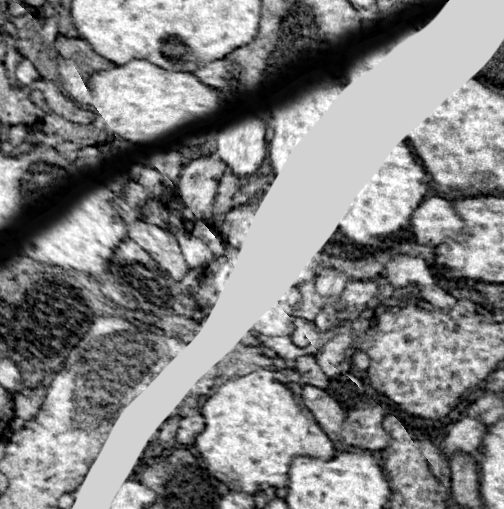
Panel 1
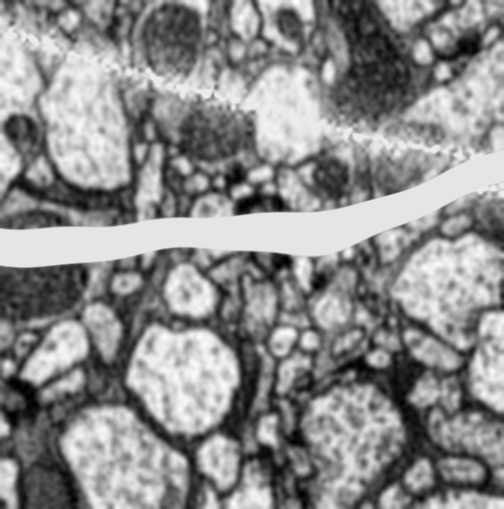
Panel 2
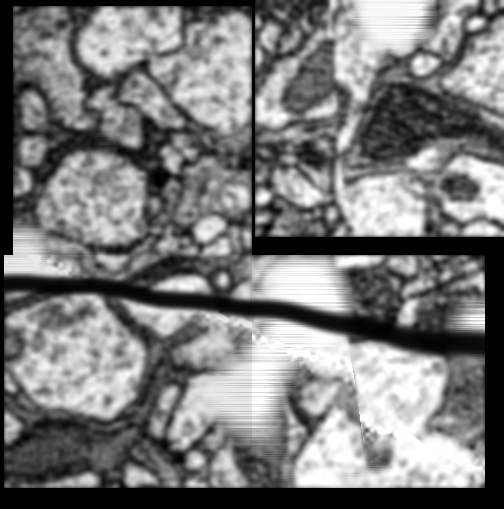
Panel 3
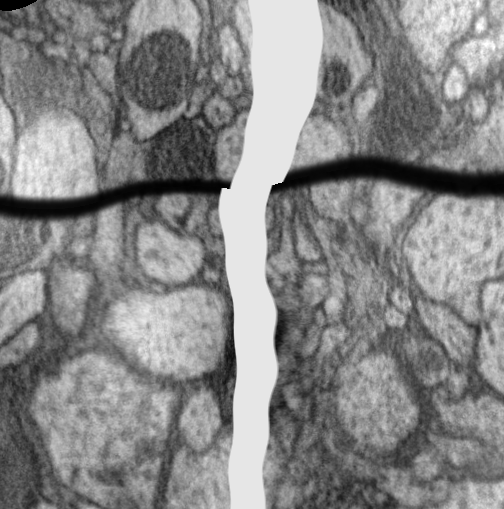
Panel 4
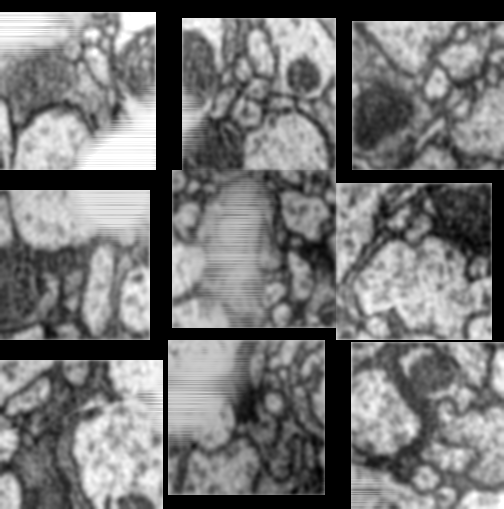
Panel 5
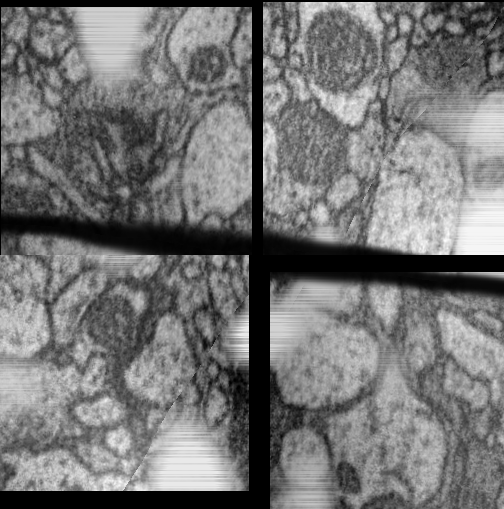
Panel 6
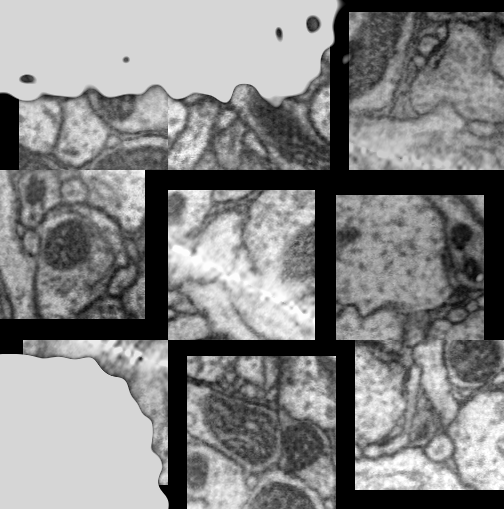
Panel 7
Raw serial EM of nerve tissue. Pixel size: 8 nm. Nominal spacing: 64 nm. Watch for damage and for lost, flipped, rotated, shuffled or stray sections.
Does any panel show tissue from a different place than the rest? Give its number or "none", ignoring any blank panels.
7

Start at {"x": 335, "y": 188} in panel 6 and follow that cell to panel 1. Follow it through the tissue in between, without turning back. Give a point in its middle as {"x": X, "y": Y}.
{"x": 175, "y": 161}

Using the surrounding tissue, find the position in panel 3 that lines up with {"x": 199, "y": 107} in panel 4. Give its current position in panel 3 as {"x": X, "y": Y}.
{"x": 410, "y": 280}

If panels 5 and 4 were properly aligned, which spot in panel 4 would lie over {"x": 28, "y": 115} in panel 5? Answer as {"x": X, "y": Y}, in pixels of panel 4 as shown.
{"x": 32, "y": 124}

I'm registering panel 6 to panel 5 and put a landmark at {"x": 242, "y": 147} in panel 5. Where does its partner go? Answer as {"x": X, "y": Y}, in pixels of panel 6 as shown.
{"x": 277, "y": 137}

